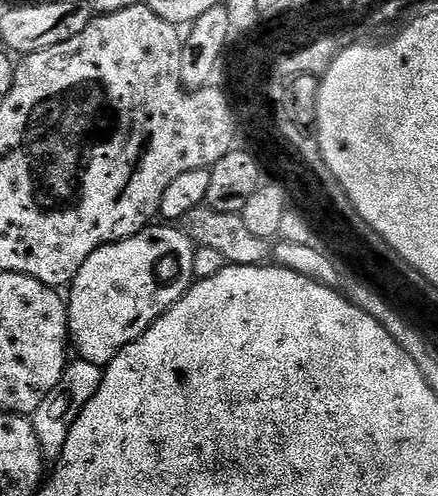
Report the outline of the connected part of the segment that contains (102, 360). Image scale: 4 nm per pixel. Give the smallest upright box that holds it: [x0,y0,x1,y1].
[67,225,195,368]

